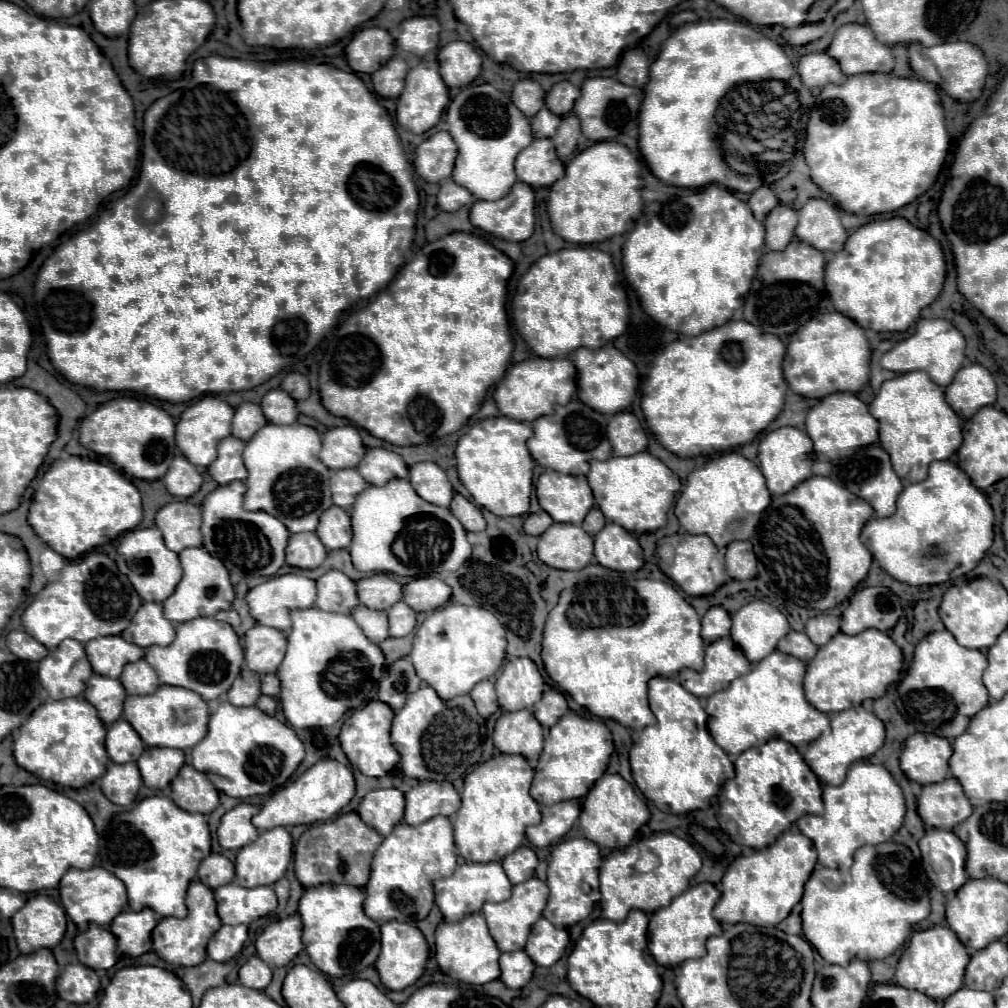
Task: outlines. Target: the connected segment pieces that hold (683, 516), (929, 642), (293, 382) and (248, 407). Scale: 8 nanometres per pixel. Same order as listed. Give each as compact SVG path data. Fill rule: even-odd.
M725 453L689 473L687 485L675 503L675 515L687 533L709 535L723 551L727 543L735 539L751 537L747 531L751 529L751 523L761 517L769 501L771 495L765 485L765 477L761 477L761 469L757 469L757 465L741 453Z
M937 631L923 637L915 647L909 673L897 685L907 721L921 733L933 733L947 739L965 733L969 719L989 703L987 689L981 681L985 665L987 661L981 651L961 647L949 631Z
M287 373L283 383L281 383L281 389L285 389L295 401L299 399L307 399L309 397L309 381L305 375L301 373Z
M241 403L235 409L233 417L233 437L241 441L249 441L257 429L261 429L267 423L265 415L261 413L261 407L255 403Z

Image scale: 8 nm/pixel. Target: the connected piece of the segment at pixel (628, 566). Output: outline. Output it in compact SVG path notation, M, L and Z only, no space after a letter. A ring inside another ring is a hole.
M607 523L595 537L595 559L613 571L637 571L643 565L643 549L621 525Z

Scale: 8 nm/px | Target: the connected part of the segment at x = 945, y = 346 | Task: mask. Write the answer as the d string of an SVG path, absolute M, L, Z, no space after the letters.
M921 319L915 327L915 333L909 339L897 343L891 351L887 351L881 357L881 365L895 373L909 373L921 369L929 373L929 377L933 377L937 385L945 387L949 385L949 381L953 381L957 369L961 369L963 359L965 359L965 339L955 329L953 323L945 319Z

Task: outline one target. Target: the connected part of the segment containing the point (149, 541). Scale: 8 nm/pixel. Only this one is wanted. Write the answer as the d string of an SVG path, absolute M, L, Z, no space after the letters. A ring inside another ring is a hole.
M157 527L149 529L133 529L127 531L117 547L117 565L121 573L125 573L131 581L131 585L137 589L139 597L143 601L165 601L169 593L177 587L177 581L181 581L181 563L177 553L169 551L163 543L163 535Z

